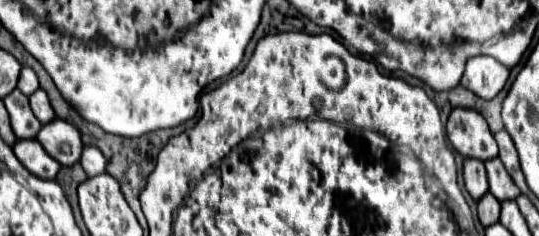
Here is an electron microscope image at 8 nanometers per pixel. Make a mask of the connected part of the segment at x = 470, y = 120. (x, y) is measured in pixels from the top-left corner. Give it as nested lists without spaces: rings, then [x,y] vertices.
[[[456,107],[456,111],[452,111],[448,117],[446,135],[452,147],[462,157],[472,157],[480,161],[498,157],[498,145],[494,141],[494,135],[478,111]]]

